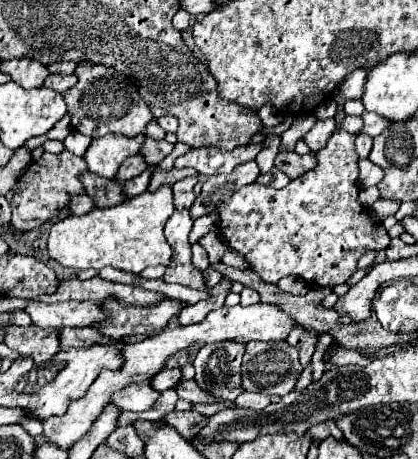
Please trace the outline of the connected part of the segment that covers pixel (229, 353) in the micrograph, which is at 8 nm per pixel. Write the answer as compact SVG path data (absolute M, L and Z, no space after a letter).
M212 343L204 345L194 359L194 381L218 399L234 401L244 389L240 379L240 367L244 357L242 343Z

